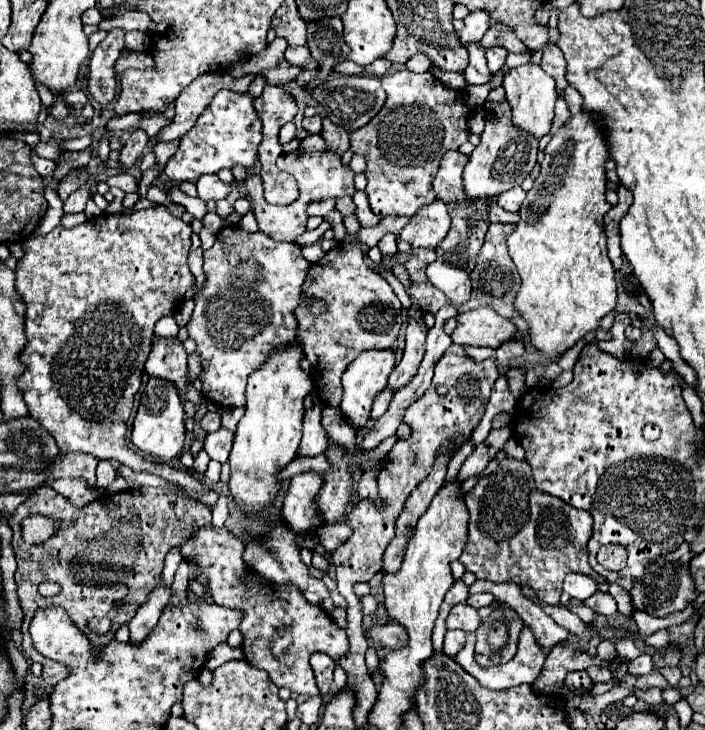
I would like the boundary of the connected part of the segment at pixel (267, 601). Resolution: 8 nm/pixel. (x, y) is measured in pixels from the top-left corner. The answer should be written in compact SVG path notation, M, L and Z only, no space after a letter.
M226 527L198 529L198 533L194 533L194 537L190 537L180 551L188 561L196 563L202 575L206 575L210 595L218 605L244 611L240 625L240 633L244 637L244 659L250 665L264 669L276 687L286 687L292 693L304 693L310 697L320 695L310 669L310 655L322 651L334 661L340 659L350 649L346 631L340 629L324 609L310 605L296 585L250 581L252 573L242 557L244 545L230 531L226 531Z

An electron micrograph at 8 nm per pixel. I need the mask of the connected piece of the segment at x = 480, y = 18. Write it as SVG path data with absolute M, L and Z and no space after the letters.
M478 9L472 11L466 19L464 19L466 27L458 33L462 45L468 45L470 41L478 41L482 39L482 35L488 31L490 27L490 13L486 13L486 9Z

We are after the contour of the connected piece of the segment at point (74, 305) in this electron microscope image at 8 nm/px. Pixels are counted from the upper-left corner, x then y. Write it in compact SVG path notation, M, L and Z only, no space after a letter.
M154 205L154 207L134 211L132 215L100 215L96 219L88 219L86 223L82 223L78 227L72 227L72 229L66 229L66 227L58 225L46 235L28 237L26 243L24 243L24 255L18 259L18 265L16 265L16 291L20 293L20 297L26 303L26 327L24 327L24 331L26 331L26 339L28 339L26 347L20 353L20 363L24 365L24 373L20 377L16 377L16 385L24 395L24 401L28 405L30 415L36 417L54 435L54 439L58 441L58 447L60 447L62 453L82 451L82 453L92 453L98 459L118 461L118 463L128 465L130 469L134 469L138 473L152 473L156 477L162 477L162 479L178 485L182 491L186 491L188 495L194 497L194 495L206 495L212 489L208 485L204 485L188 469L178 469L178 467L172 467L168 463L156 463L156 461L144 459L126 441L126 431L128 431L126 423L128 423L130 409L132 409L132 397L140 389L140 383L142 383L144 363L148 359L150 345L152 345L152 339L154 339L154 325L160 317L172 313L174 307L184 299L184 293L194 285L194 275L188 269L190 235L192 235L192 227L188 223L174 217L164 205Z

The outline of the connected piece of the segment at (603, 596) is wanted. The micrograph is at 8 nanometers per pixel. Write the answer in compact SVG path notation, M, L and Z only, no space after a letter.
M596 591L592 597L588 597L584 601L588 607L592 607L596 613L606 613L606 615L614 615L618 609L616 609L616 601L612 599L610 593L602 593L602 591Z

